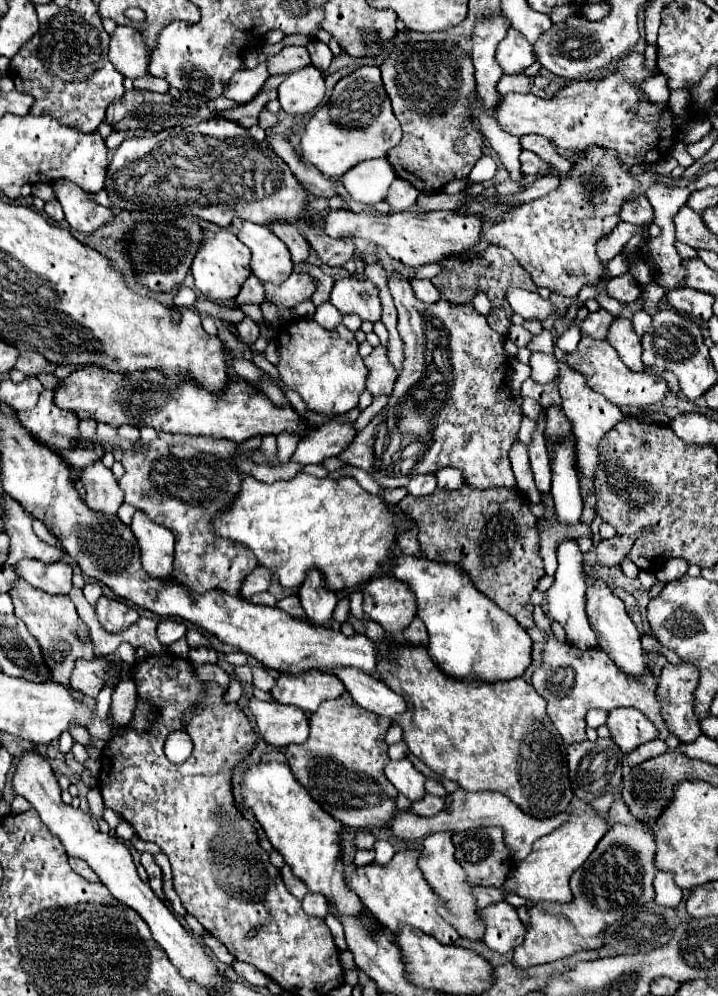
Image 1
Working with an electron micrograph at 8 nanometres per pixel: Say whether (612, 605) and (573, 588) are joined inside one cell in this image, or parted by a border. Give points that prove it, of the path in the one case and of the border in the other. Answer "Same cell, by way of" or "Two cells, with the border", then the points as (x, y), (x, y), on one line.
Two cells, with the border (587, 575), (585, 611), (588, 620), (590, 620), (592, 630), (596, 632), (599, 645)

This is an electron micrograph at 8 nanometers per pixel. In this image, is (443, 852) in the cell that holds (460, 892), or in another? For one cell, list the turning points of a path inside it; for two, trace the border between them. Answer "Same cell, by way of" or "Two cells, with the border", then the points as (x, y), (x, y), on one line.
Same cell, by way of (448, 873)

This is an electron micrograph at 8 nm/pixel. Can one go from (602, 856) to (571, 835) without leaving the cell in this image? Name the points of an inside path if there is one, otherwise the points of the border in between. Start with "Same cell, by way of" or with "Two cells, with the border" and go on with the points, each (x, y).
Two cells, with the border (570, 900), (573, 898), (569, 883), (572, 874), (586, 862), (588, 856), (596, 848), (597, 843), (602, 839), (602, 836), (609, 830), (609, 827)

